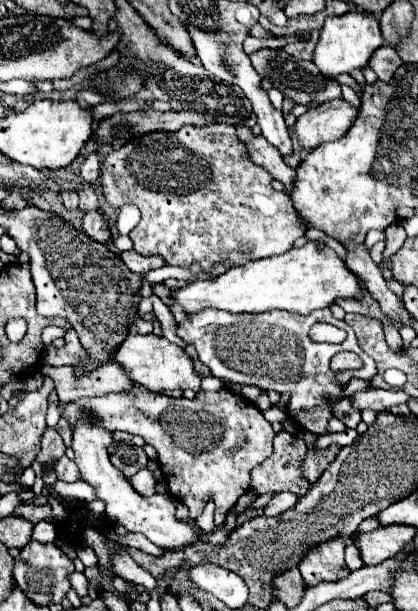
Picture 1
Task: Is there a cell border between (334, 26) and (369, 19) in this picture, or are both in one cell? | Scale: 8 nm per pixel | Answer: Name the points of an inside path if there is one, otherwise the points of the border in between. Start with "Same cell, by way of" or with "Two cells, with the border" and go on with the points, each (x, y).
Same cell, by way of (336, 32)

